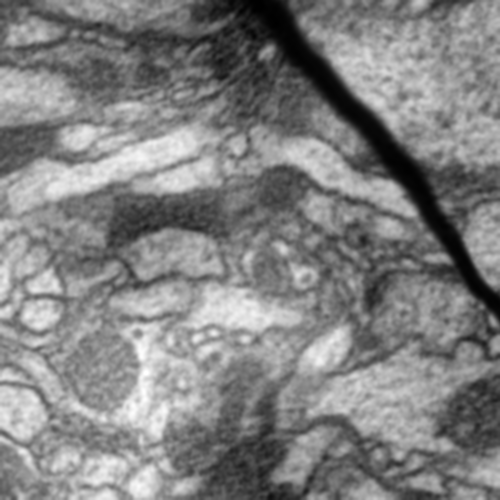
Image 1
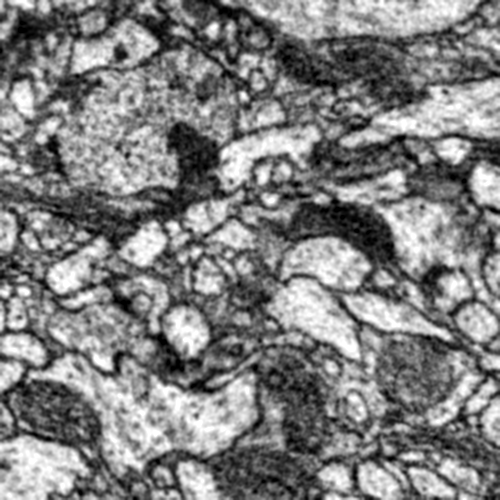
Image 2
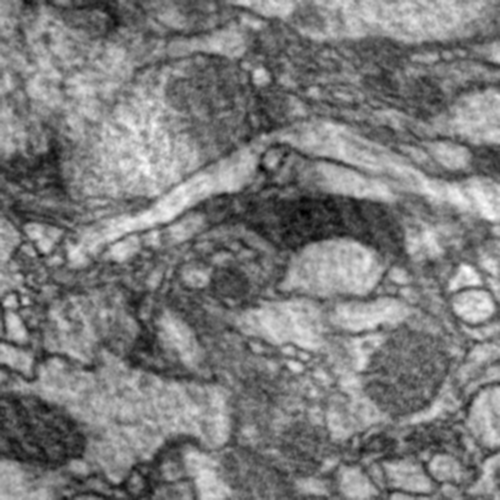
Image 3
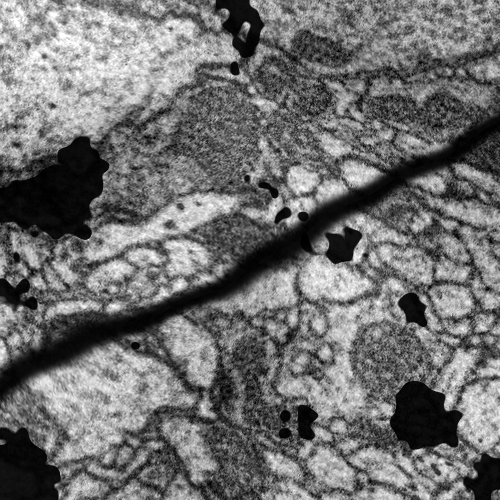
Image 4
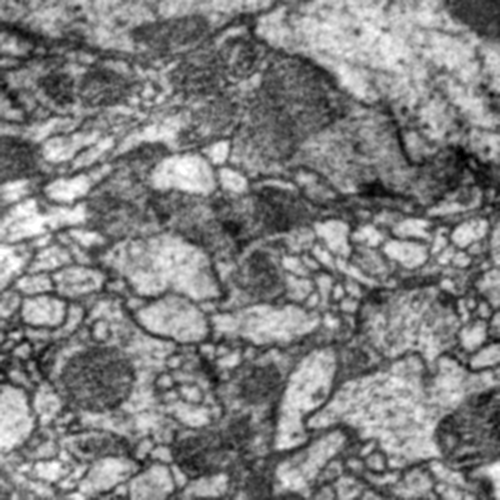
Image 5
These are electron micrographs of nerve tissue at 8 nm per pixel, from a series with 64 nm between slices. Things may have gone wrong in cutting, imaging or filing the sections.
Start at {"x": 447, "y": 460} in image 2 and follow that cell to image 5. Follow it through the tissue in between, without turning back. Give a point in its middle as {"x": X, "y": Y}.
{"x": 50, "y": 470}

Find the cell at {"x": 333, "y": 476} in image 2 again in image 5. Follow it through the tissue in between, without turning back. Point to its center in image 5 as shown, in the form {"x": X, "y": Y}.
{"x": 212, "y": 487}

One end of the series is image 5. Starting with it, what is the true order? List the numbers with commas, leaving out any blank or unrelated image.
5, 4, 1, 3, 2

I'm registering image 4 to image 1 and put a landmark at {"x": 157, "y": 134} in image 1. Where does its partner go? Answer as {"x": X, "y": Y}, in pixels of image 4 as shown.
{"x": 381, "y": 166}

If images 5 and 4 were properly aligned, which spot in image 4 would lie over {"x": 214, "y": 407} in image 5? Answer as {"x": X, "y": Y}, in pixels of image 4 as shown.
{"x": 277, "y": 378}

